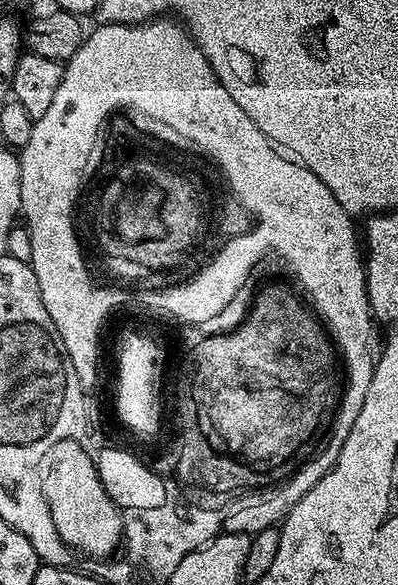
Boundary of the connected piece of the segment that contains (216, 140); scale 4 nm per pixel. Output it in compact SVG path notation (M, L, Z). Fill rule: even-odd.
M151 19L140 25L102 23L99 24L99 29L94 29L91 33L89 30L85 34L76 55L72 55L72 59L65 62L62 82L60 87L56 87L56 95L52 98L48 112L40 115L40 119L34 122L32 135L20 151L20 213L24 218L25 228L29 229L32 235L32 259L29 263L38 280L44 307L48 307L48 315L52 315L56 331L60 331L64 351L76 371L77 378L80 379L83 388L90 391L99 380L99 375L93 371L94 352L98 350L95 334L103 313L109 309L112 296L93 288L90 280L87 280L87 272L82 269L74 238L70 234L70 202L74 200L78 189L82 165L86 165L86 157L90 157L94 133L98 133L98 121L106 117L106 109L114 109L114 105L126 105L126 109L130 109L128 116L134 117L132 127L137 132L174 145L182 151L188 151L193 144L210 148L214 157L219 157L222 161L235 189L244 196L250 209L253 209L261 220L261 226L252 234L254 241L250 241L250 237L246 237L246 241L238 240L242 249L238 249L238 257L234 257L234 269L222 269L222 277L226 277L226 273L238 273L238 281L242 281L242 273L246 273L246 269L254 273L257 261L265 253L275 253L276 256L283 257L290 264L291 271L298 276L299 283L306 288L305 296L316 310L317 316L324 322L344 362L345 372L346 369L350 372L350 390L341 394L328 440L286 478L290 485L283 480L267 488L247 492L239 496L239 501L229 510L224 524L225 532L253 535L265 529L275 528L290 514L292 507L296 507L296 503L300 503L300 499L308 495L308 491L312 491L312 487L316 487L321 477L337 463L340 447L344 447L344 439L348 439L348 431L352 431L356 415L360 415L360 407L364 407L364 395L368 395L368 383L372 383L376 364L375 350L374 353L370 350L372 314L370 300L366 294L364 257L360 252L359 234L358 237L354 234L355 222L350 214L344 211L344 207L336 203L336 195L332 195L332 191L328 191L328 187L324 187L324 183L320 183L320 179L316 179L312 171L308 171L297 160L283 155L275 148L260 131L260 127L256 127L256 123L252 123L252 119L244 115L240 103L236 103L236 99L228 95L228 87L220 83L216 71L212 71L210 60L204 55L204 51L200 51L186 26L177 20L166 20L170 19Z

